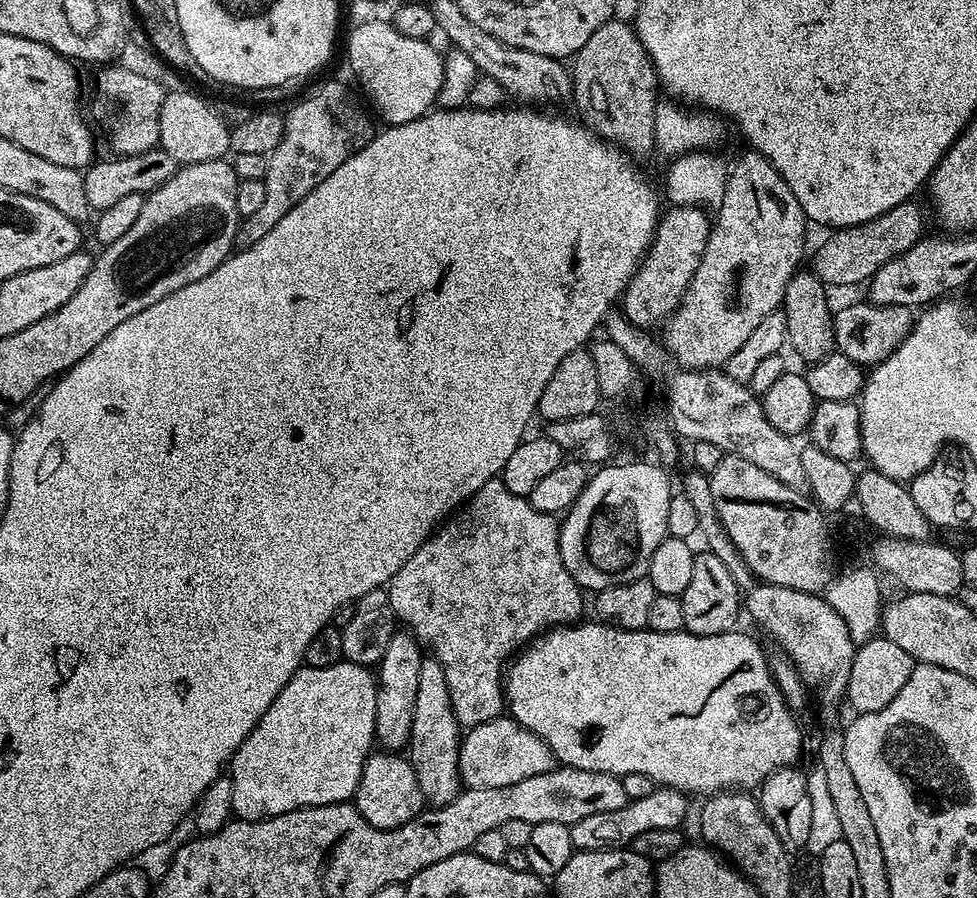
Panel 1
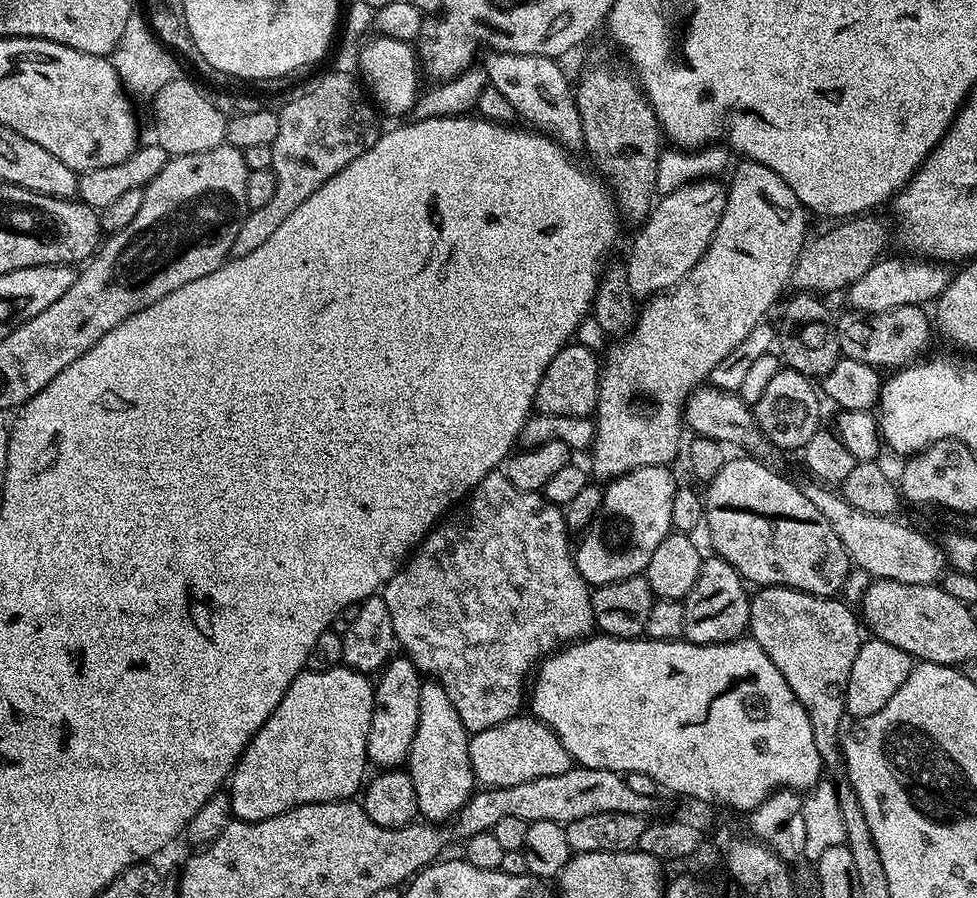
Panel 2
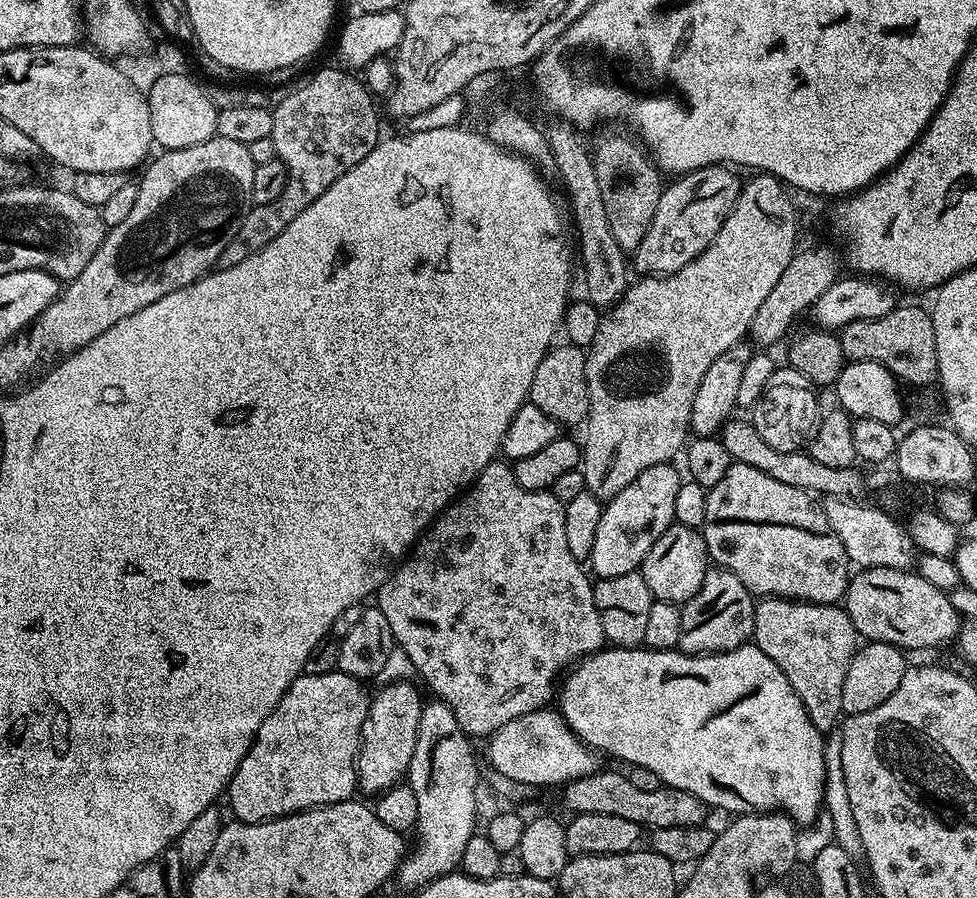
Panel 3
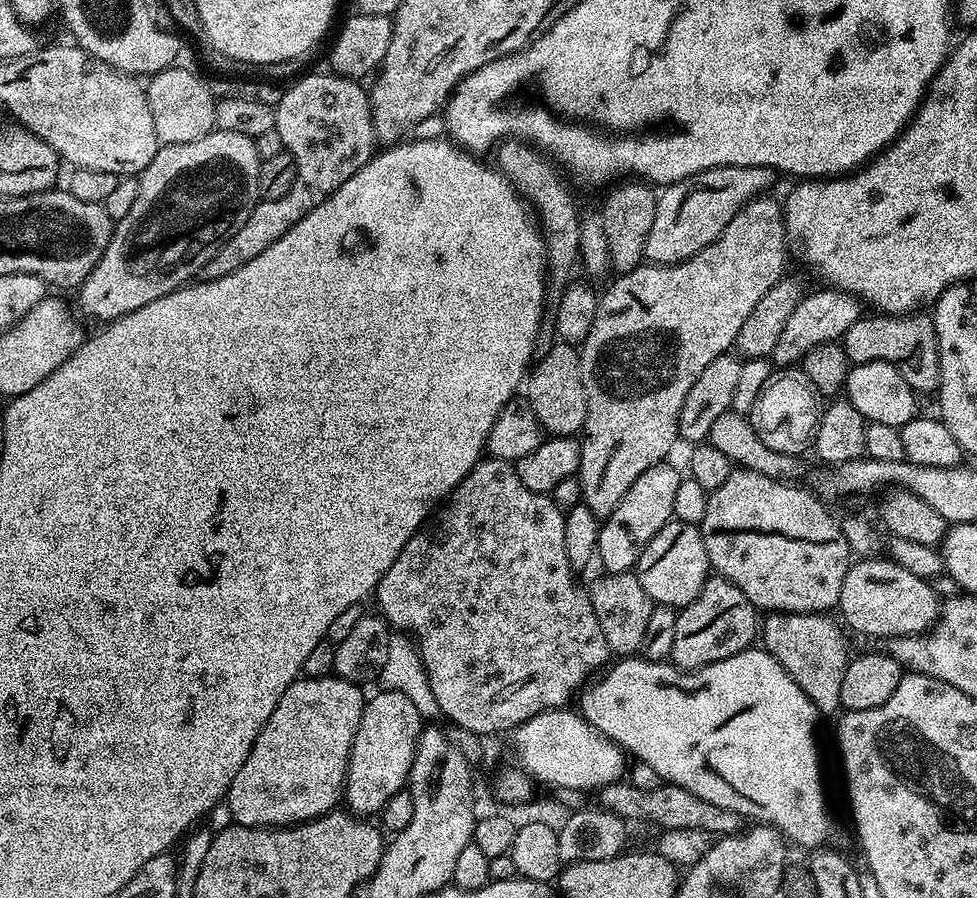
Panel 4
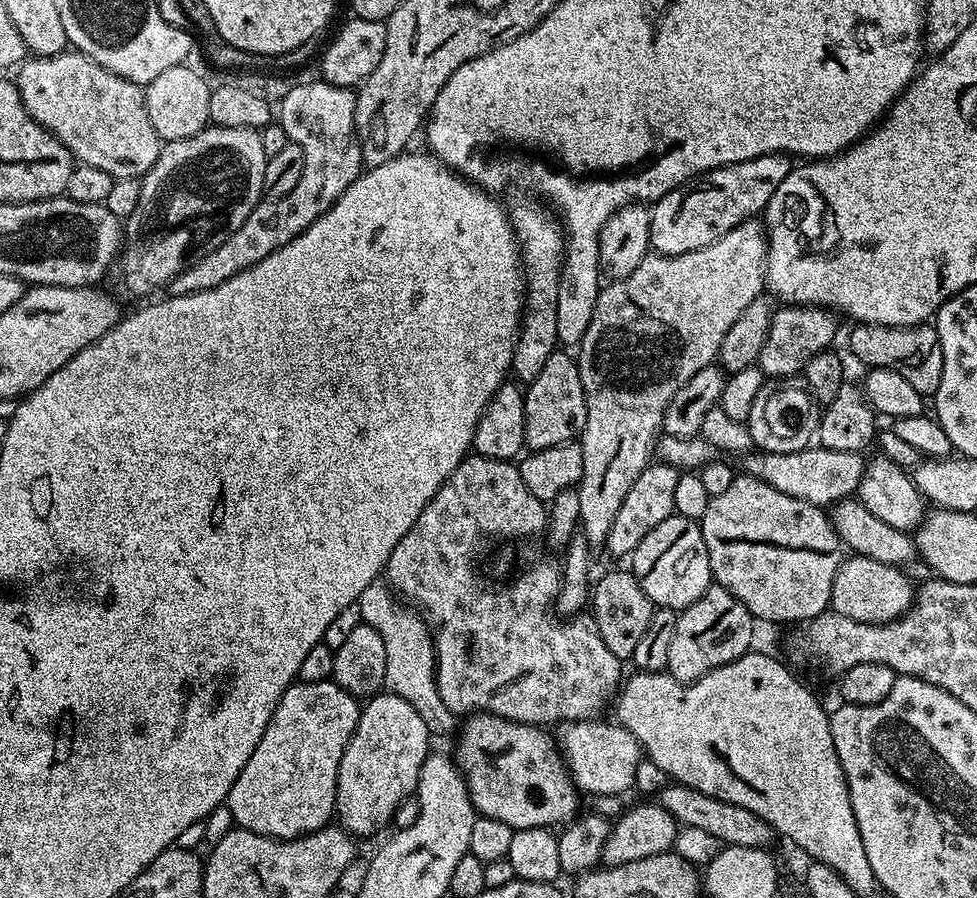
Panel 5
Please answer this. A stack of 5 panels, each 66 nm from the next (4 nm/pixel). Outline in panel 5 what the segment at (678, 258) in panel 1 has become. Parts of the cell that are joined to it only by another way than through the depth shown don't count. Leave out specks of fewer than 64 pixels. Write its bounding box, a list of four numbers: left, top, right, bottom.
[650,152,793,256]

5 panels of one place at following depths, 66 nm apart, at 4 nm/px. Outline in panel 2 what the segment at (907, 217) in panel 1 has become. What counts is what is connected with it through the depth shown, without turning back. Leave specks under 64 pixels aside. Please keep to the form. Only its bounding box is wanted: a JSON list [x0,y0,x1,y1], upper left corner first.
[791,214,888,294]

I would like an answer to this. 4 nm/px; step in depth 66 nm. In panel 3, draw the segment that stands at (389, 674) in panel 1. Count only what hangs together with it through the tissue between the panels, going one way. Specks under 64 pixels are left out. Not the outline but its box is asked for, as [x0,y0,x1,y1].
[356,680,424,794]

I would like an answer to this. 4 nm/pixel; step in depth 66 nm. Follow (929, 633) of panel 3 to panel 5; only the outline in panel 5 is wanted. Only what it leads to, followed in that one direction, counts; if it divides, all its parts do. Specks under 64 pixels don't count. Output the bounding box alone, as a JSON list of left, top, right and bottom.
[831,555,914,624]

